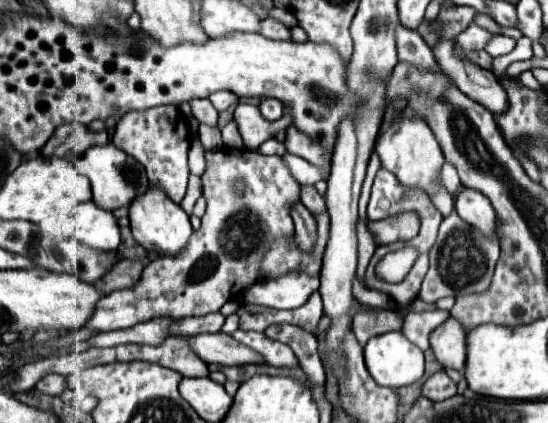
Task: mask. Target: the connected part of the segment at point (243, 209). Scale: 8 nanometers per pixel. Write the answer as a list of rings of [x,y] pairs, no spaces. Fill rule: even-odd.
[[[207,151],[205,157],[207,169],[201,181],[207,211],[199,231],[191,235],[179,255],[159,255],[151,261],[133,287],[105,295],[87,323],[91,329],[113,331],[155,317],[183,319],[215,313],[257,281],[259,259],[275,239],[291,239],[291,203],[299,199],[301,185],[287,171],[283,157],[255,151]],[[241,179],[245,181],[245,195],[235,191],[235,183]]]

